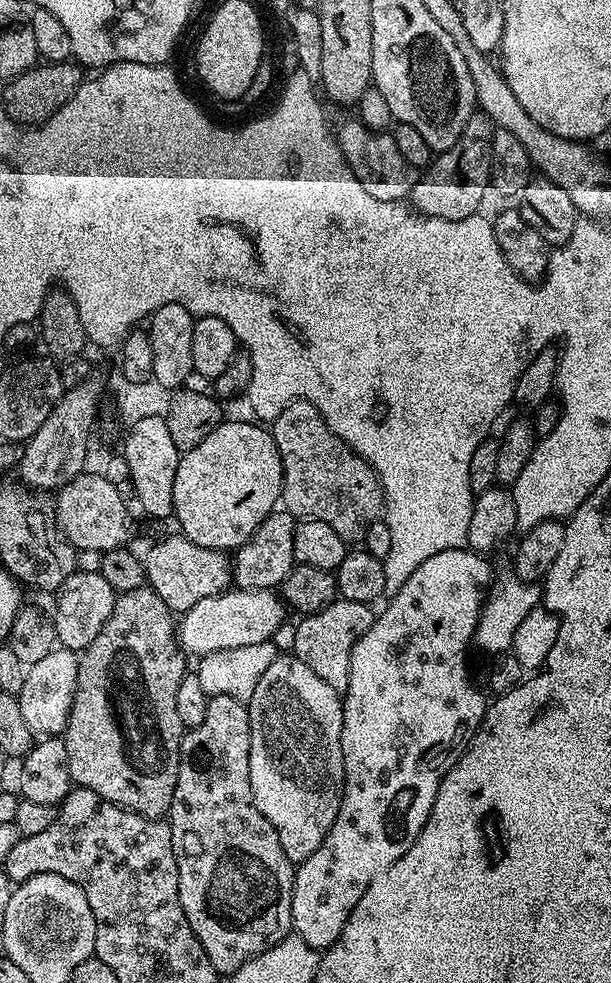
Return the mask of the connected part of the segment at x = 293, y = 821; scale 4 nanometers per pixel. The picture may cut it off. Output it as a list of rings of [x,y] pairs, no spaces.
[[[295,654],[287,655],[277,655],[276,660],[270,662],[270,666],[262,673],[258,686],[254,686],[254,694],[246,702],[250,714],[250,790],[254,798],[254,806],[258,806],[258,810],[266,818],[266,822],[270,822],[270,826],[274,826],[274,830],[278,834],[278,842],[282,842],[282,850],[286,854],[286,858],[293,866],[298,866],[303,860],[310,858],[310,854],[314,854],[314,850],[318,850],[318,846],[322,846],[326,834],[330,834],[330,826],[334,826],[334,818],[338,818],[340,799],[344,796],[344,759],[342,758],[344,702],[341,693],[336,692],[334,686],[322,682],[322,678],[318,678],[318,674],[314,674],[314,670],[310,670],[310,666],[306,666],[306,662],[299,660]]]

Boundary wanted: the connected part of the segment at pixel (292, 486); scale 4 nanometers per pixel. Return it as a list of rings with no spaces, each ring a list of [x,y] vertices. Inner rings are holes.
[[[293,400],[291,404],[287,404],[282,410],[282,414],[278,414],[276,420],[271,421],[270,431],[274,442],[278,446],[278,454],[282,458],[282,470],[284,471],[284,485],[280,491],[282,497],[283,507],[290,513],[291,516],[295,516],[300,520],[317,520],[318,522],[326,522],[326,526],[331,526],[336,533],[339,534],[342,539],[346,542],[363,541],[366,530],[371,526],[372,523],[378,519],[381,515],[384,507],[384,492],[380,489],[380,480],[376,476],[376,472],[368,465],[363,458],[356,453],[350,445],[339,440],[333,432],[330,430],[330,426],[326,426],[326,422],[322,418],[320,411],[313,406],[309,400]]]

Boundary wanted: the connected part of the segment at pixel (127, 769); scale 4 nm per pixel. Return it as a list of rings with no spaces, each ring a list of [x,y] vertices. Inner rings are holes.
[[[147,586],[119,593],[110,618],[102,626],[102,630],[98,630],[98,638],[94,638],[94,642],[90,642],[90,646],[79,653],[72,708],[69,710],[68,724],[62,733],[62,739],[66,746],[66,758],[70,762],[70,778],[75,787],[94,790],[94,794],[106,798],[106,802],[114,802],[118,806],[128,808],[143,816],[160,818],[171,809],[178,778],[178,766],[180,765],[180,740],[186,731],[178,719],[177,709],[178,685],[182,683],[182,678],[186,674],[184,660],[186,661],[186,656],[178,639],[178,624],[174,619],[173,612],[166,606],[166,602],[162,602],[162,598],[158,598],[158,594]]]

